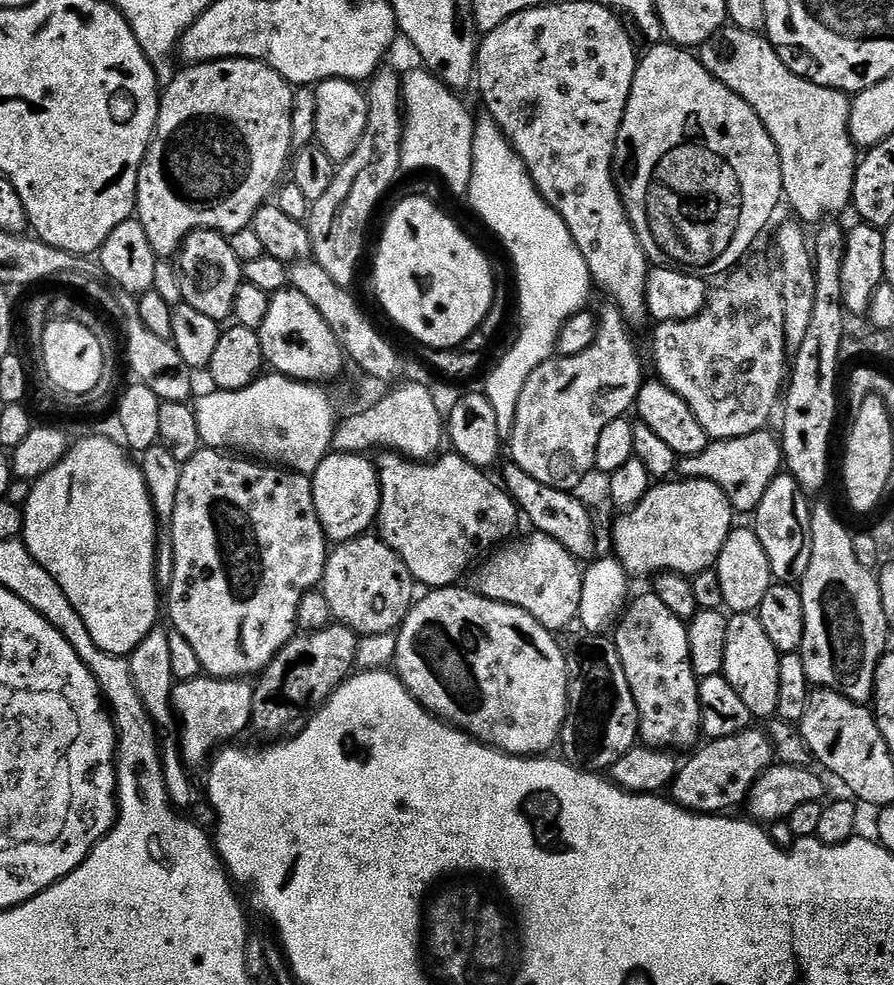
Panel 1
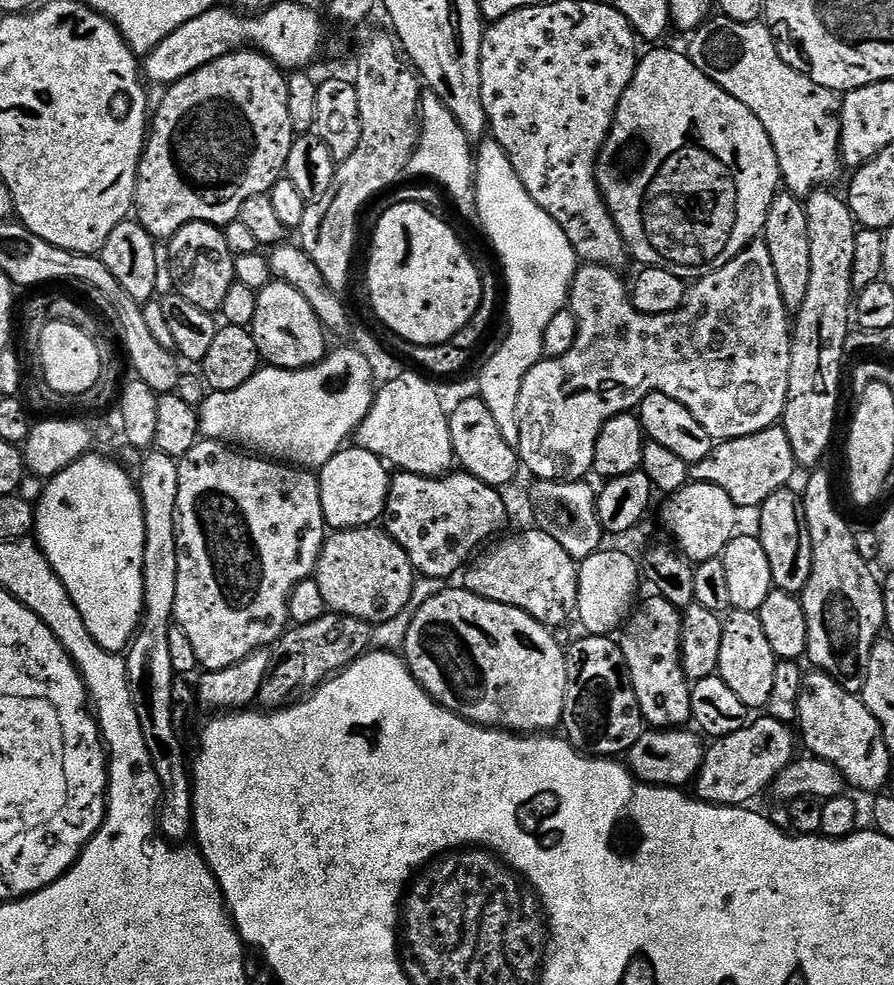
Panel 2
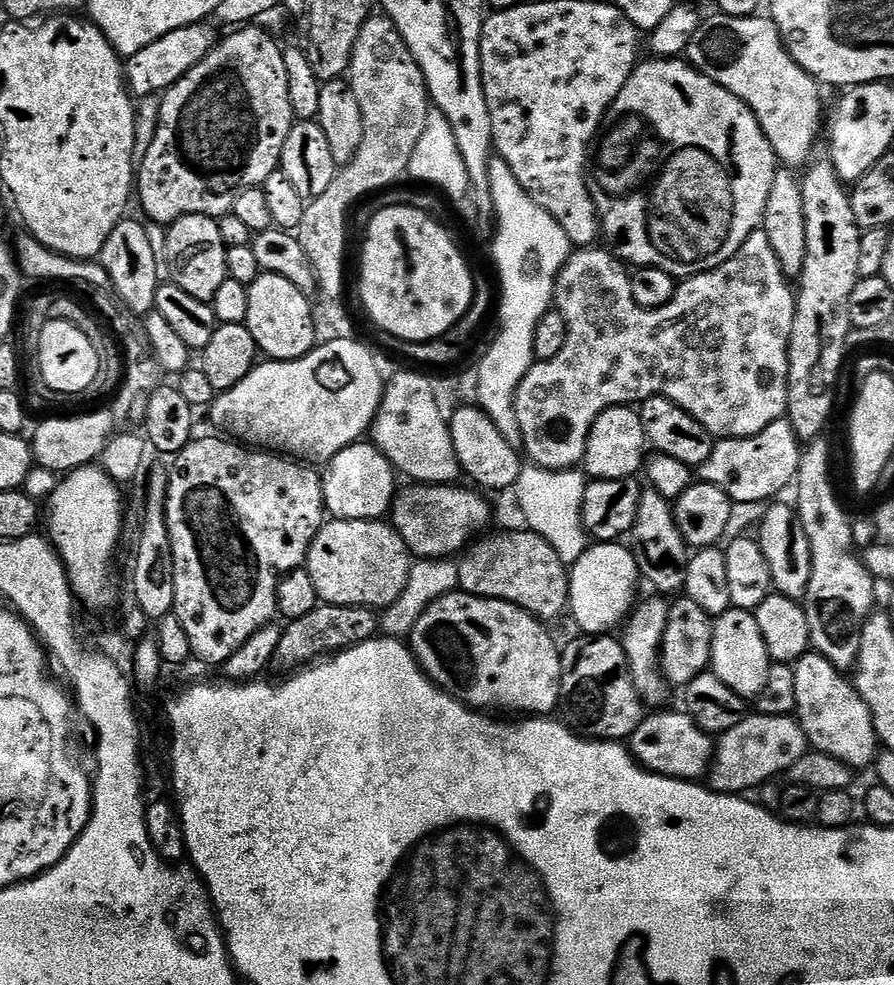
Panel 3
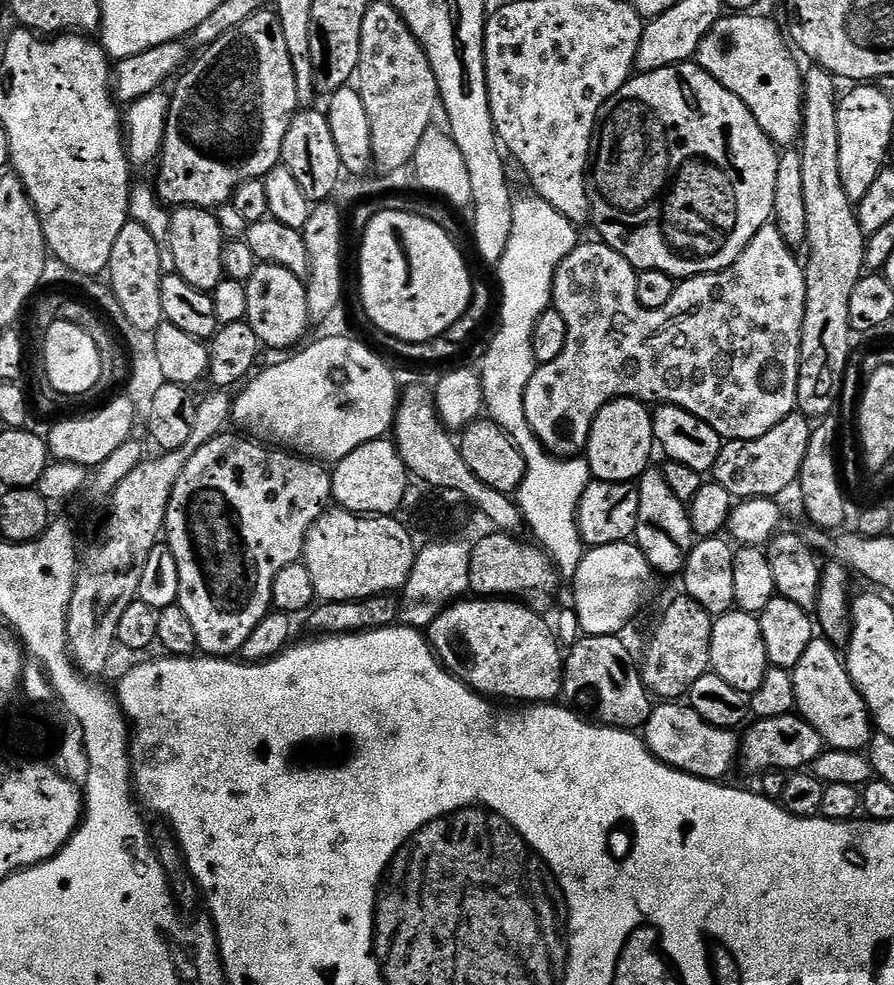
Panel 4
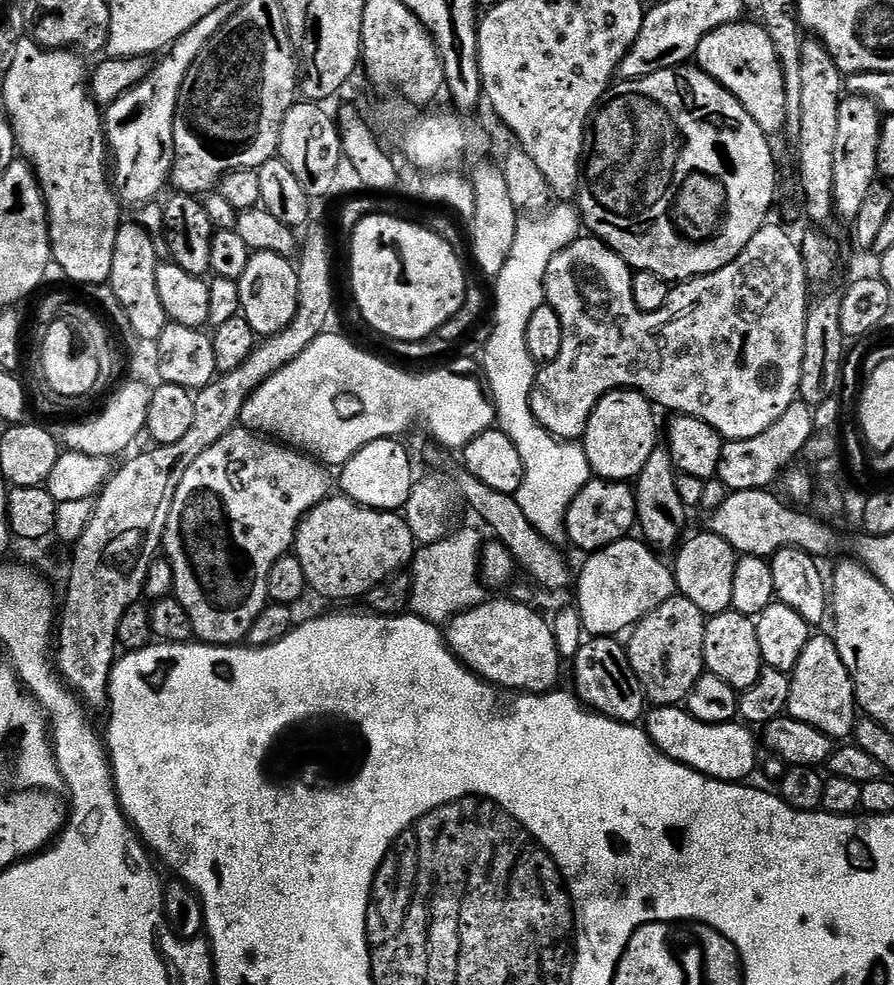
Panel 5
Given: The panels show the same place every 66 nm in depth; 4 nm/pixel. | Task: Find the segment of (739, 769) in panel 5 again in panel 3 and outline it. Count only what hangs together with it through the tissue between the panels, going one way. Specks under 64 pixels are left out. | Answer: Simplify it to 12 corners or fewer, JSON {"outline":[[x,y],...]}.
{"outline":[[689,713],[647,715],[628,739],[641,767],[689,782],[715,741]]}

